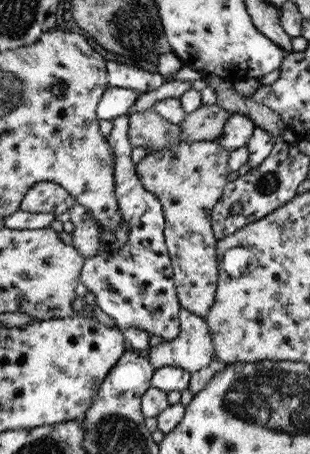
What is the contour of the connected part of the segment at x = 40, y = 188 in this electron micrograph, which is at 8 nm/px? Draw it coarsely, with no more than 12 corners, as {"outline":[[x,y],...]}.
{"outline":[[54,182],[29,187],[18,210],[64,218],[75,200]]}

